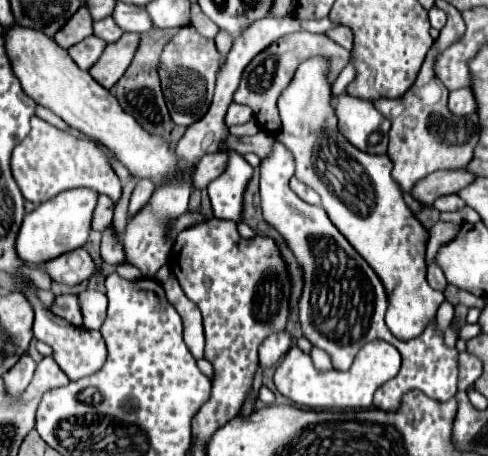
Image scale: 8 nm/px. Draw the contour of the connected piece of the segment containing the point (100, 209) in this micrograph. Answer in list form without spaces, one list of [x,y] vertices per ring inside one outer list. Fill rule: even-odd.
[[[100,194],[98,206],[94,212],[94,220],[92,220],[92,228],[106,230],[112,226],[112,218],[114,218],[114,200],[108,198],[106,194]]]

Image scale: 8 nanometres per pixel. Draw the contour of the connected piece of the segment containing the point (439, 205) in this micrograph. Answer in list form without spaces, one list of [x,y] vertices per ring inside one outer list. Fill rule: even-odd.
[[[450,194],[450,196],[440,196],[434,204],[432,204],[438,212],[454,212],[454,210],[460,210],[464,208],[464,200],[458,196],[458,194]]]

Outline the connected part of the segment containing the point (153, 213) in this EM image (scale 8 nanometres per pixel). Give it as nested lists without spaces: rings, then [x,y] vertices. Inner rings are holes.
[[[186,178],[163,184],[156,188],[148,206],[128,222],[126,232],[122,236],[122,248],[124,248],[126,260],[134,264],[144,278],[154,278],[156,272],[166,264],[170,248],[172,248],[172,242],[166,238],[166,232],[172,220],[188,211],[191,190],[192,186]]]

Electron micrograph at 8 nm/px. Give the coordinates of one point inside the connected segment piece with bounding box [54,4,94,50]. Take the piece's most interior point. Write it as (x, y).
(80, 27)

